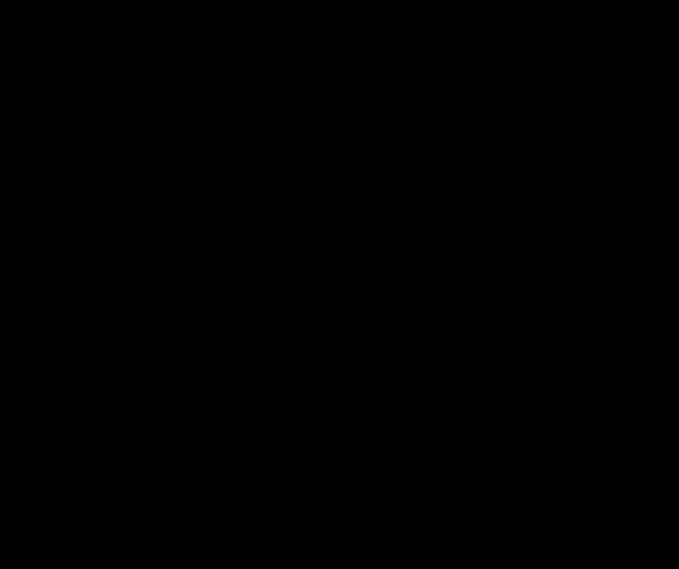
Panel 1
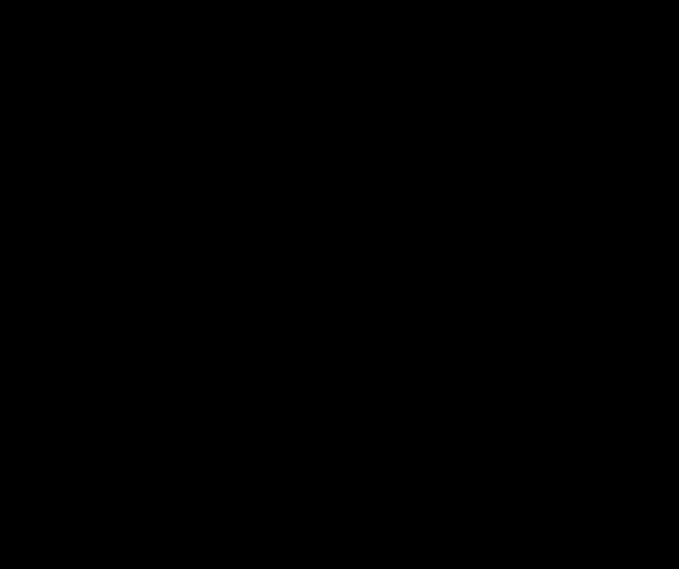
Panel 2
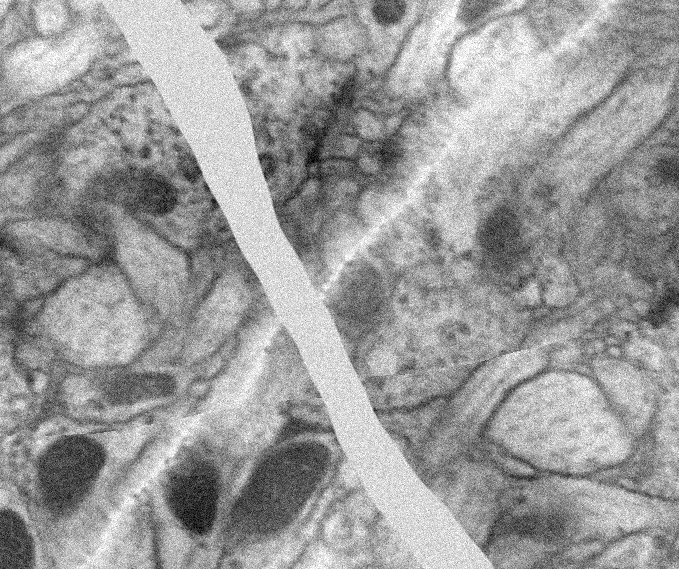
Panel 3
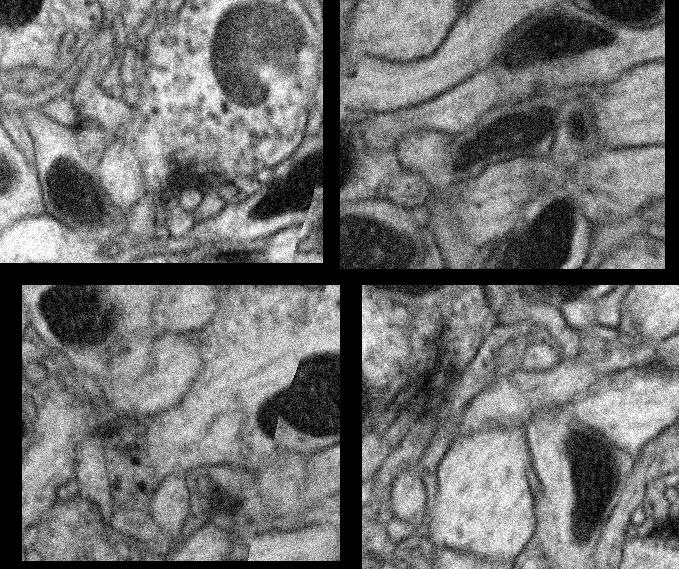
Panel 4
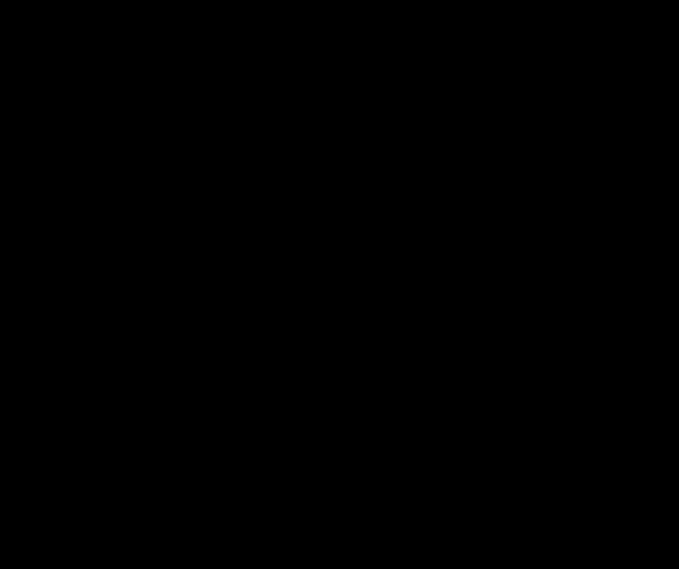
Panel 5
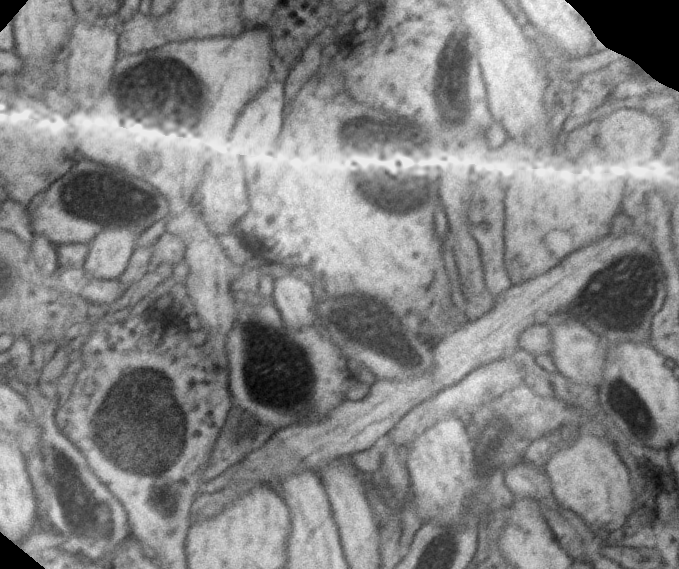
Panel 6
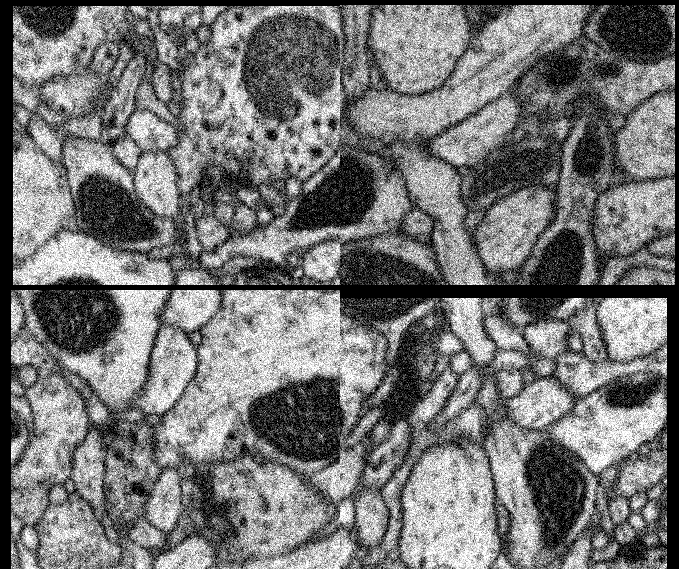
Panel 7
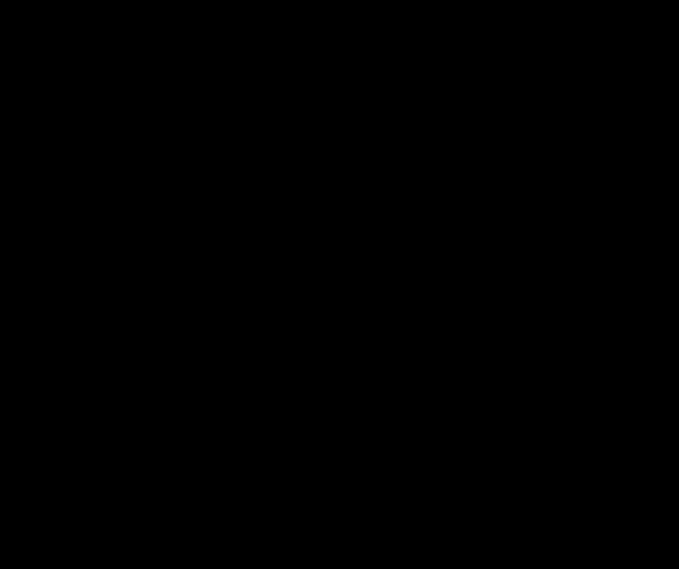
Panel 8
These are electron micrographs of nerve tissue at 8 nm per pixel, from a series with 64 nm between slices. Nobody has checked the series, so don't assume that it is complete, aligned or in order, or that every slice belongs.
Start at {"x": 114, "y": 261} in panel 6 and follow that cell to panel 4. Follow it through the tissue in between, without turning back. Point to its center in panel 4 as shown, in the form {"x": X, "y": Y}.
{"x": 118, "y": 168}

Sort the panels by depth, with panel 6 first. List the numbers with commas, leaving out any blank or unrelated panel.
6, 7, 4, 3

